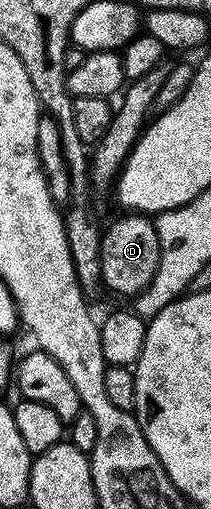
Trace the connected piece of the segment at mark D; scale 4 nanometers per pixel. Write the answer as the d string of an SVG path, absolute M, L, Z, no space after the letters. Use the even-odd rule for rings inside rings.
M122 213L122 216L102 233L100 245L100 269L102 285L114 295L137 297L156 277L160 265L160 237L155 220L146 213Z

